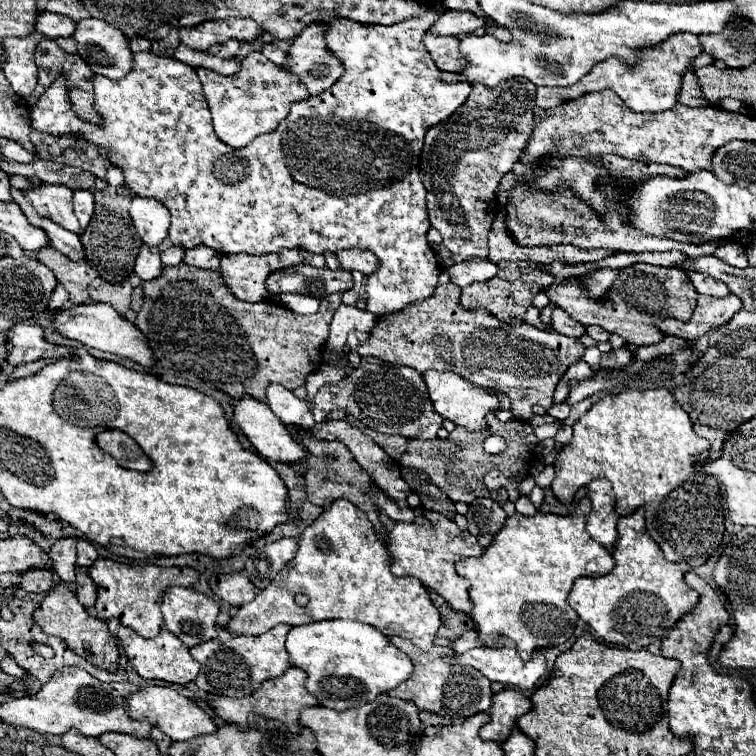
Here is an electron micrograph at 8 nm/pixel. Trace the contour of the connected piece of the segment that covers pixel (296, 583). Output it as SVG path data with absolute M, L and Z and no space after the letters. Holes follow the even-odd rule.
M349 500L333 502L331 508L327 508L311 526L305 528L303 536L299 538L299 550L291 560L291 564L287 564L287 568L283 568L283 572L279 572L279 576L275 576L275 580L263 592L259 592L253 602L243 604L239 608L239 614L229 620L227 628L233 634L255 636L271 630L277 624L301 626L307 622L335 620L335 618L349 618L371 624L385 636L407 638L423 650L429 650L433 646L437 628L441 624L439 612L433 606L427 588L417 578L397 578L391 574L391 556L387 552L387 546L375 534L373 524L367 520L367 514ZM295 594L309 596L309 604L305 608L299 608L293 600Z

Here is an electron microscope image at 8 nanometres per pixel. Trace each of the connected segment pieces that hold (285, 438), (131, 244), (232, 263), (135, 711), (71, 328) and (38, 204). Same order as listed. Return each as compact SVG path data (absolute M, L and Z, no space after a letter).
M245 396L243 400L235 402L235 416L233 416L233 420L239 424L239 428L245 432L245 436L251 440L251 444L257 448L257 452L267 462L297 464L299 460L305 458L305 448L293 440L293 434L289 432L289 428L283 426L277 416L273 416L271 408L267 408L265 402L257 402L257 400L251 400L249 396Z
M109 186L105 190L93 190L93 196L95 196L95 214L81 236L85 258L95 270L99 270L99 278L111 284L119 284L133 274L135 256L139 254L139 248L143 244L129 218L129 202L135 194L125 186L121 188Z
M281 250L277 254L261 254L261 256L249 256L249 254L221 254L221 276L229 288L229 292L245 302L259 302L263 300L263 286L271 272L295 266L295 264L309 264L315 268L325 268L325 258L321 254L313 254L307 250Z
M145 686L145 688L129 694L127 696L127 714L135 720L147 718L155 728L165 732L173 742L211 734L217 728L213 724L211 716L207 716L199 706L195 706L193 700L189 700L189 698L185 698L185 696L181 696L175 690L165 688L165 686Z
M83 304L83 306L71 306L65 310L55 312L53 318L55 330L71 340L77 340L85 344L87 348L95 348L99 352L109 352L121 358L129 358L141 366L151 366L151 348L147 348L143 334L123 316L119 316L109 304Z
M39 184L31 190L27 190L27 198L31 200L33 208L39 216L45 216L53 220L55 224L63 226L69 232L75 232L81 236L81 226L73 214L73 190L61 184Z

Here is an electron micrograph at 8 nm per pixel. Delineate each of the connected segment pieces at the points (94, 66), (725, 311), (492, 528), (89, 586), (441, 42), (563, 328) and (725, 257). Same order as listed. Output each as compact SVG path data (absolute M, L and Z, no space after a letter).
M79 20L73 38L77 42L77 54L95 74L119 80L131 70L133 52L129 50L129 40L105 20Z
M733 294L727 298L713 298L713 296L699 296L697 306L689 322L679 320L661 320L659 330L667 336L677 336L685 340L699 340L713 328L731 320L731 316L741 308L741 300Z
M479 498L475 500L475 504L469 506L467 520L469 520L469 532L479 540L483 548L487 548L493 544L495 534L503 528L507 514L495 500Z
M77 570L77 598L79 602L85 606L85 608L91 608L95 604L95 598L97 598L97 588L93 584L93 580L87 576L85 570Z
M427 32L425 46L439 70L463 72L463 68L467 66L467 60L459 52L459 38L457 36L437 36L433 32Z
M555 308L553 318L551 318L551 328L557 330L559 334L567 334L567 336L583 336L585 334L585 326L579 324L577 320L573 320L563 308Z
M729 242L729 244L723 244L717 248L715 256L719 260L723 260L725 264L733 266L733 268L747 268L747 252L743 246L735 244L735 242Z

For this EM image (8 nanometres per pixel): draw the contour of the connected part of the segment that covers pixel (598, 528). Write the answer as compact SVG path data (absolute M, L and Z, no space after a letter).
M593 480L589 484L589 498L593 510L587 520L587 532L603 546L611 546L617 540L617 514L615 494L609 480Z

